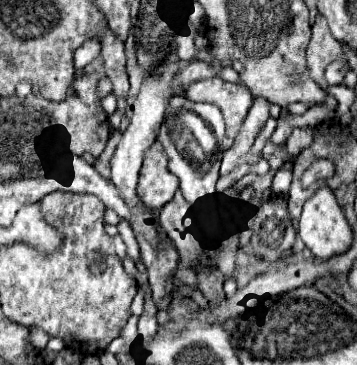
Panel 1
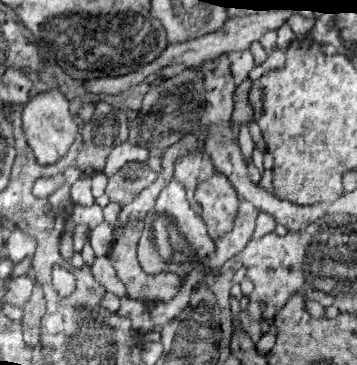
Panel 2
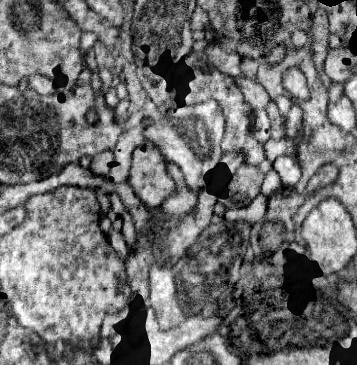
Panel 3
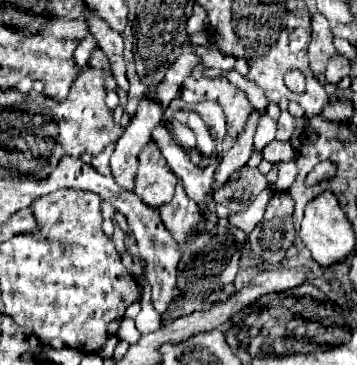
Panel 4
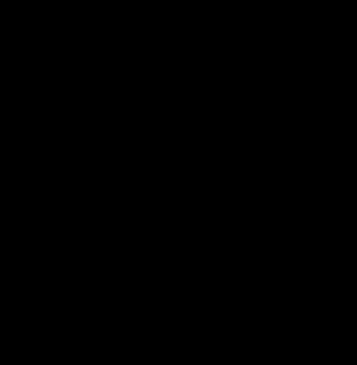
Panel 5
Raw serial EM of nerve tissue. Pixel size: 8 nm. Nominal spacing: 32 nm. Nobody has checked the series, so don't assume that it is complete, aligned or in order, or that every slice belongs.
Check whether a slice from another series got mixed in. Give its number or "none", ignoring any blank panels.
none

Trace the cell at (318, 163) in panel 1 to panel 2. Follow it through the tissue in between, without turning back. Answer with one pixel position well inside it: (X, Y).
(42, 188)

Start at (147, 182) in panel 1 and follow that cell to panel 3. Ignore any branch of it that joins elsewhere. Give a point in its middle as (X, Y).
(149, 180)

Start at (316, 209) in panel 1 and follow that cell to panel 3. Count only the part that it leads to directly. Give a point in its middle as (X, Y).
(332, 240)

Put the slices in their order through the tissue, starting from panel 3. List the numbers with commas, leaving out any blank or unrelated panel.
3, 2, 4, 1

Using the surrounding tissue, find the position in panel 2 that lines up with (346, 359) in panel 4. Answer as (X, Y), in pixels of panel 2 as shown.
(47, 0)

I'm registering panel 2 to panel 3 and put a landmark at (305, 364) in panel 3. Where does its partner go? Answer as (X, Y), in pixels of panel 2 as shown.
(88, 0)

